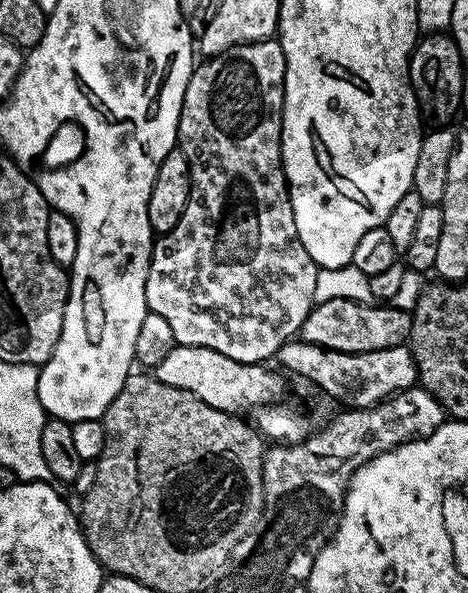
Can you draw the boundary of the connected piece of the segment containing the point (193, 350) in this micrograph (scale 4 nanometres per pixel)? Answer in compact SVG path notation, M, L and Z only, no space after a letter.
M177 345L161 365L153 368L153 374L157 381L165 381L165 385L173 385L193 393L193 397L201 397L201 401L205 401L205 405L213 405L213 409L234 412L239 409L235 407L258 409L282 400L279 398L283 395L283 379L278 370L270 371L269 368L262 363L233 361L233 357L225 357L225 353L217 353L213 349Z

